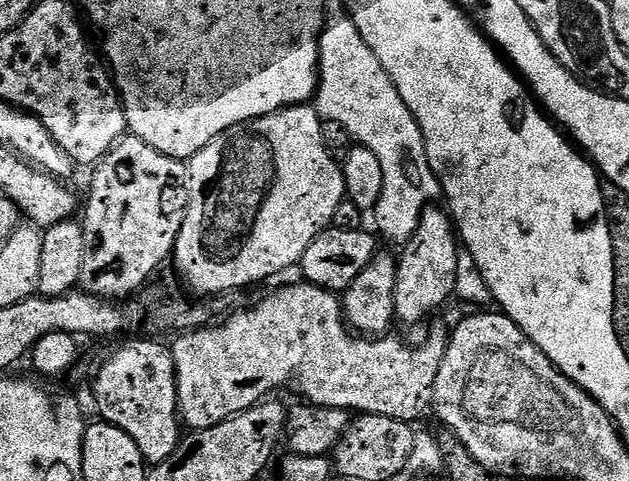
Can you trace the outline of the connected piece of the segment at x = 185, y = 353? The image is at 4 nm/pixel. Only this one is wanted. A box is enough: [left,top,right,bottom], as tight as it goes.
[169,280,449,431]

